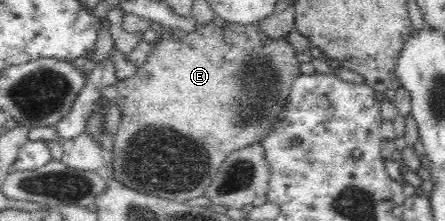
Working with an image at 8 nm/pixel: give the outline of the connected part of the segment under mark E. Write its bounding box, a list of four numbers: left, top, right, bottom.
[111,20,301,202]

